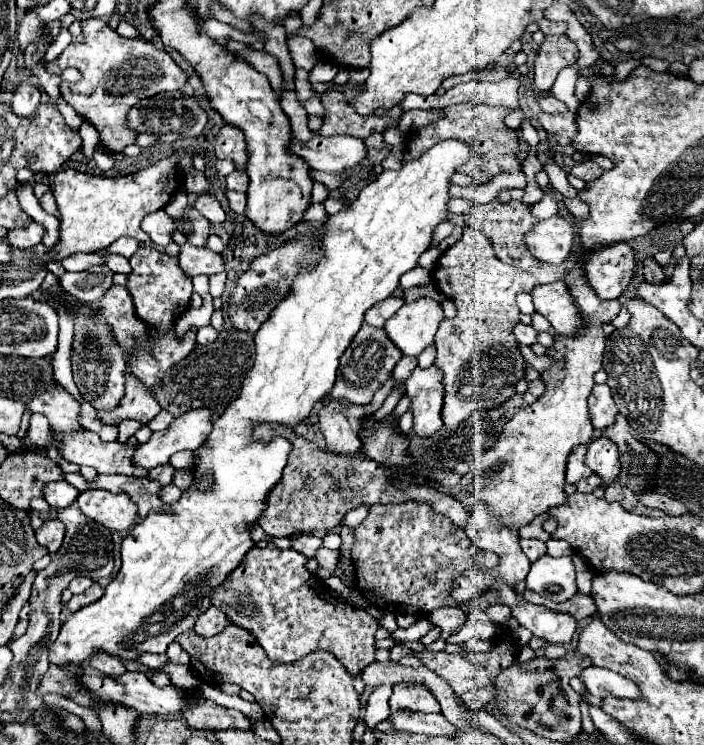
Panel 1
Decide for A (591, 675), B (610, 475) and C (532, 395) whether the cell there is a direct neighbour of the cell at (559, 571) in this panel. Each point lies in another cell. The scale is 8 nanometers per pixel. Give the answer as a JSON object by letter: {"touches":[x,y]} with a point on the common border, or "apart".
{"A":"apart","B":"apart","C":"apart"}

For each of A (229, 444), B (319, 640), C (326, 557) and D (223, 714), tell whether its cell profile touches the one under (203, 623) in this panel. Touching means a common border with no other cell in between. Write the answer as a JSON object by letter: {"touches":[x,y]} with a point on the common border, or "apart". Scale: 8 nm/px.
{"A":{"touches":[200,614]},"B":{"touches":[222,609]},"C":"apart","D":"apart"}

